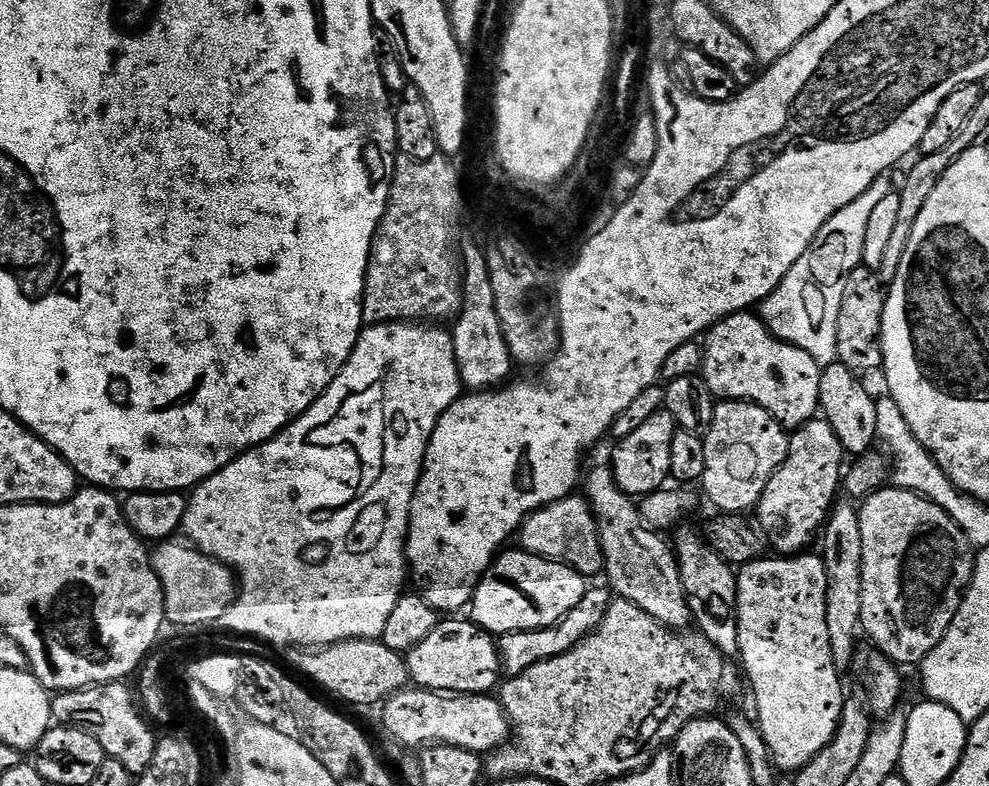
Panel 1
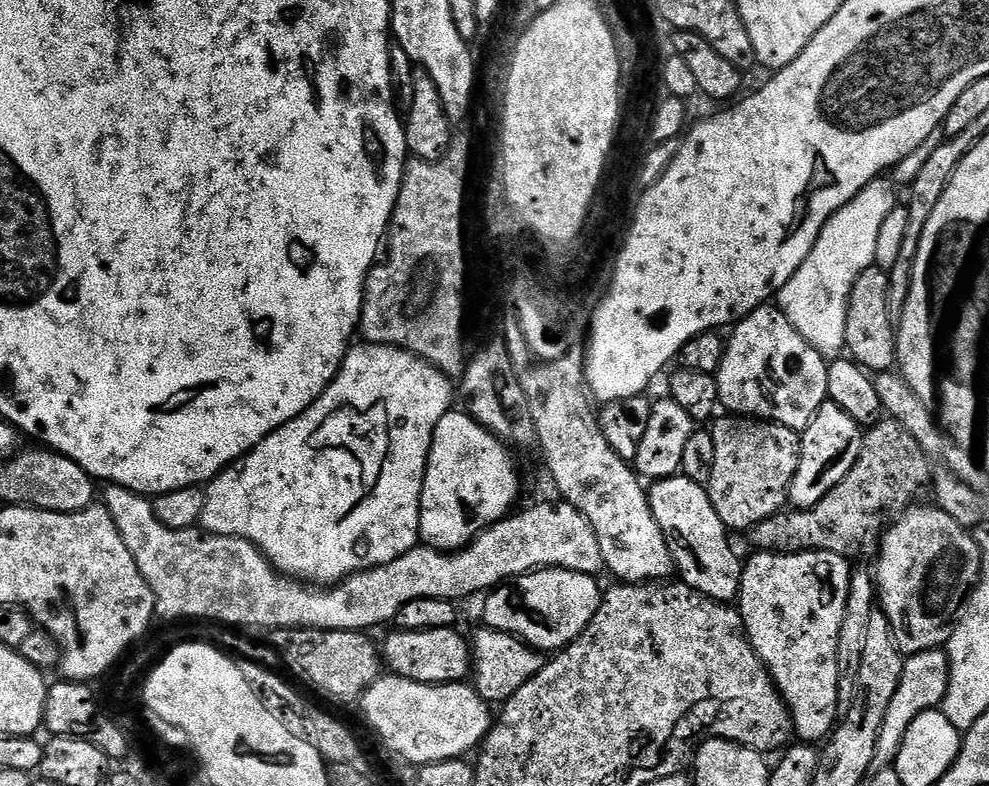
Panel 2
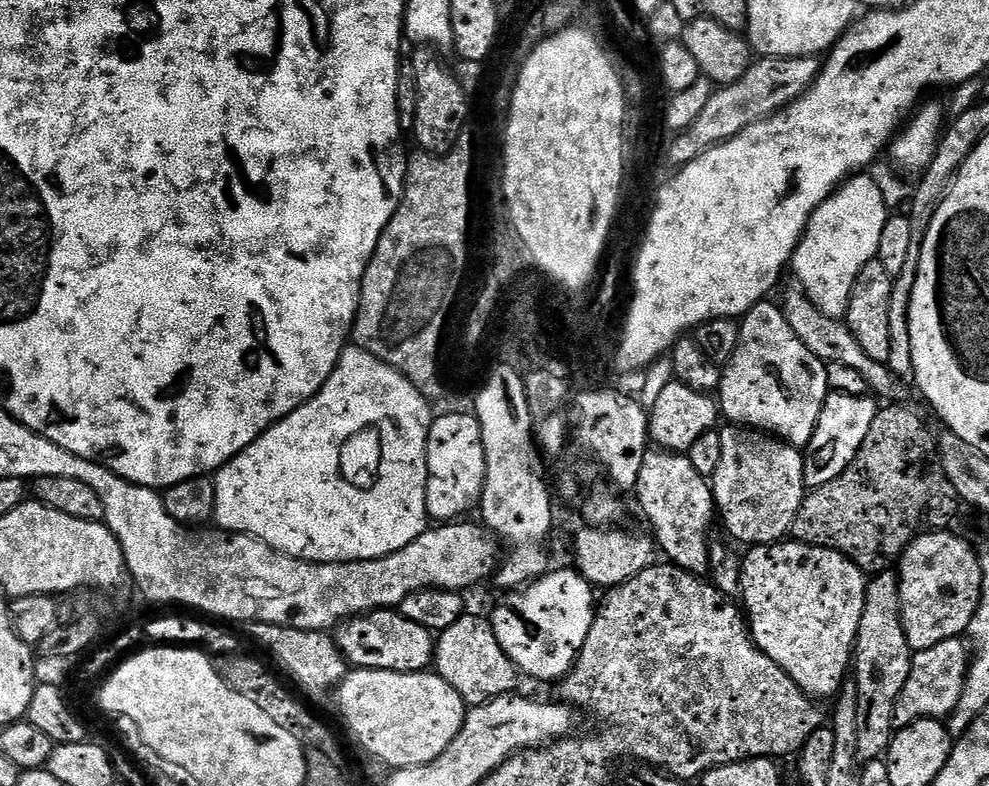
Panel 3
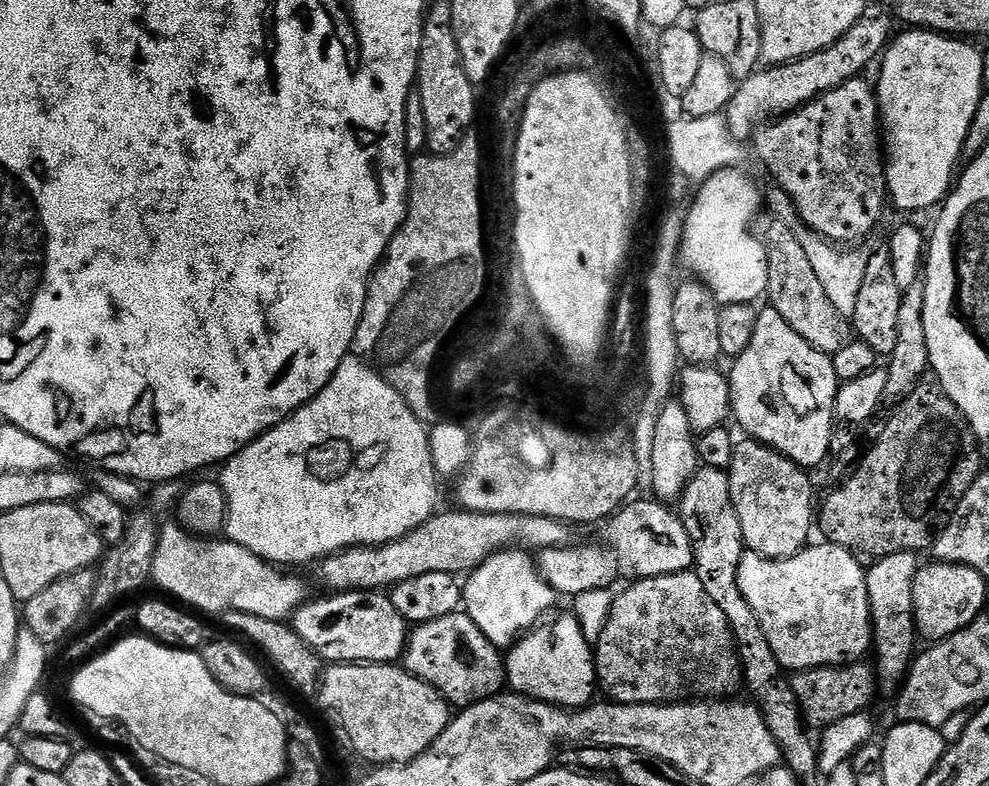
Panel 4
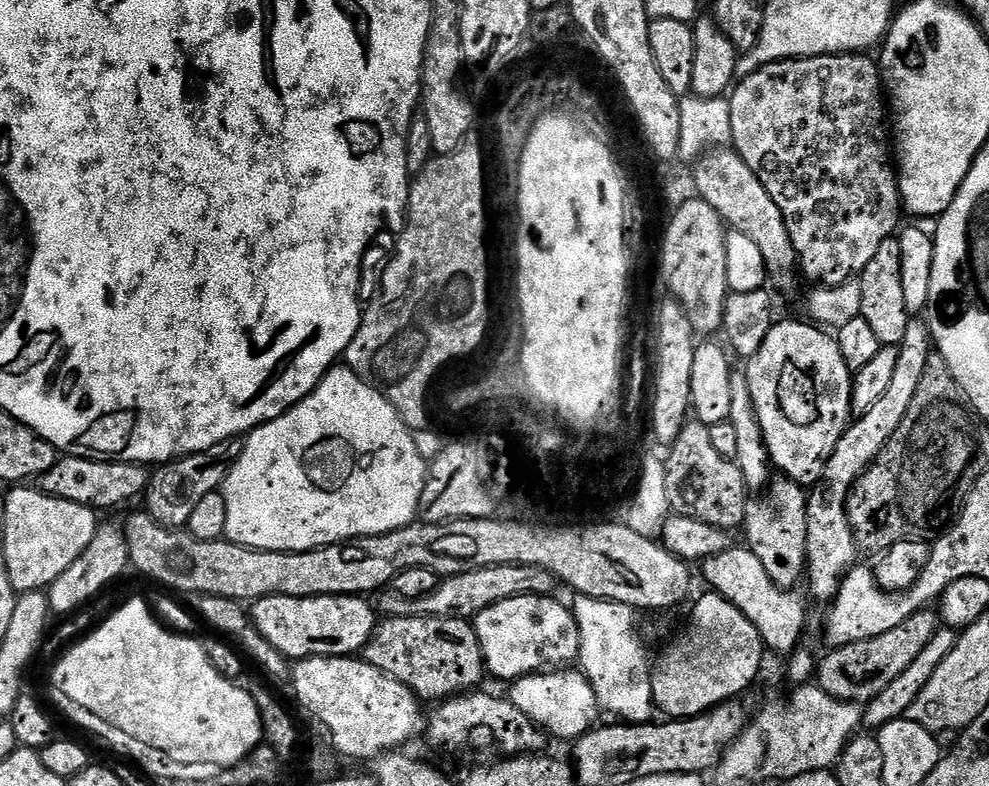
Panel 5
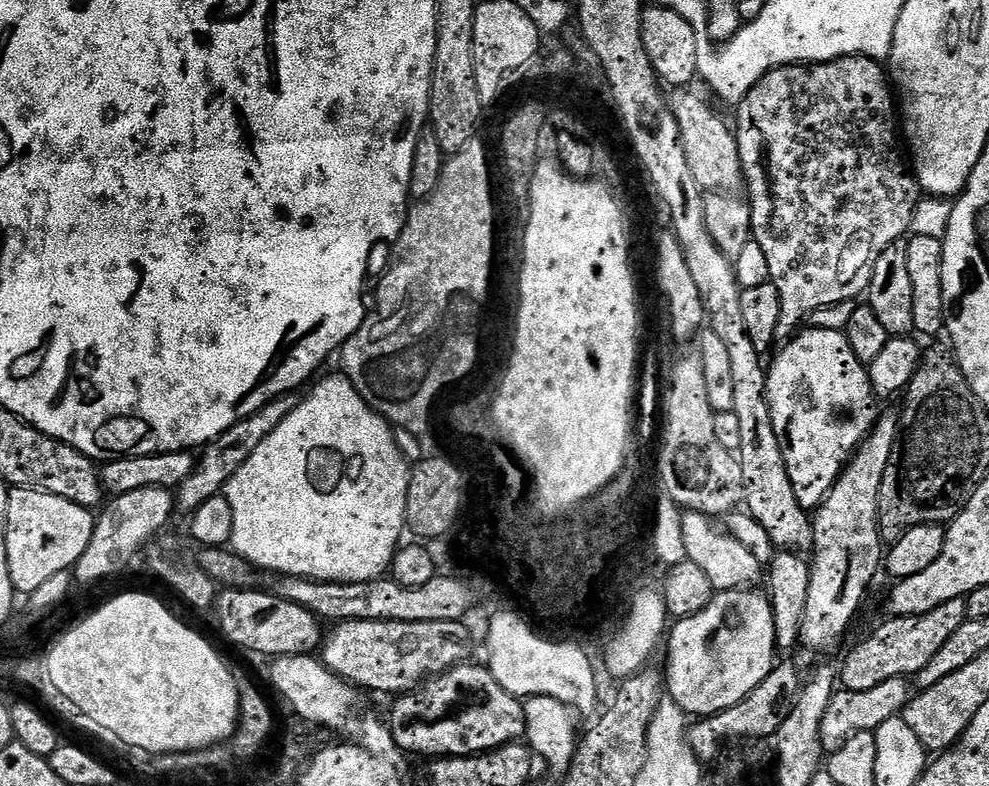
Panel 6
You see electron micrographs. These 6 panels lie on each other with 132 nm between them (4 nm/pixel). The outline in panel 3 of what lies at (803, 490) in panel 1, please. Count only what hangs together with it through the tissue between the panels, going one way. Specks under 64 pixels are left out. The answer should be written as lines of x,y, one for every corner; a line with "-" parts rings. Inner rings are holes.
829,391
824,399
822,414
818,418
818,426
812,435
804,453
804,486
811,490
818,486
826,486
826,482
834,482
838,474
842,474
854,462
862,442
866,442
866,434
870,434
870,426
878,411
878,404
871,395
851,396
841,392

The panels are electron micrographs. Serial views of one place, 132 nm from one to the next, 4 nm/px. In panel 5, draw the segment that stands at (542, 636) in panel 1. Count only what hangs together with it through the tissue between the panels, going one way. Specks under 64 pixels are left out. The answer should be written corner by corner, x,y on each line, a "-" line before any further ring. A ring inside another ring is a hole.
437,616
387,617
377,623
376,635
364,647
362,656
370,666
402,682
424,702
443,702
453,696
463,696
479,689
480,679
486,676
478,634
467,620

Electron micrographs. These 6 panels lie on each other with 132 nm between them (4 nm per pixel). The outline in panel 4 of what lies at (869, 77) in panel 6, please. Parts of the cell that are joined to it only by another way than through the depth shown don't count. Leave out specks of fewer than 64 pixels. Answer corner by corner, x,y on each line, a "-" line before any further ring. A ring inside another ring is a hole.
865,78
848,80
845,84
822,93
788,115
773,119
756,129
756,152
768,172
780,183
780,188
792,199
805,229
817,232
837,246
852,246
864,242
876,228
884,204
889,203
888,183
884,177
885,157
882,155
882,125
880,105
873,81

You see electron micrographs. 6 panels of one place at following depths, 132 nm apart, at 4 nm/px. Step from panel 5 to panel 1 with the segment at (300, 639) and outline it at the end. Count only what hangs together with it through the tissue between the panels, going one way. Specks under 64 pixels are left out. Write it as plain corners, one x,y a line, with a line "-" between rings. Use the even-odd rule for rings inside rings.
444,618
425,640
406,653
408,677
417,689
445,694
482,696
502,680
500,645
493,633
479,628
471,619

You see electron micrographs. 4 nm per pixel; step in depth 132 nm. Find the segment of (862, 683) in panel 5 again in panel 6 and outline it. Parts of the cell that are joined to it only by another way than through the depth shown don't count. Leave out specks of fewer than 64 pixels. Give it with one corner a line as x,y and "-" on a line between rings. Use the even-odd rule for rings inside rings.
963,599
942,602
942,606
921,616
892,616
885,624
878,625
868,640
849,650
844,669
841,667
838,672
839,683
847,691
857,692
874,690
874,686
882,686
882,682
915,677
928,665
930,658
942,650
946,638
950,638
950,634
954,634
954,630
967,619
968,606

